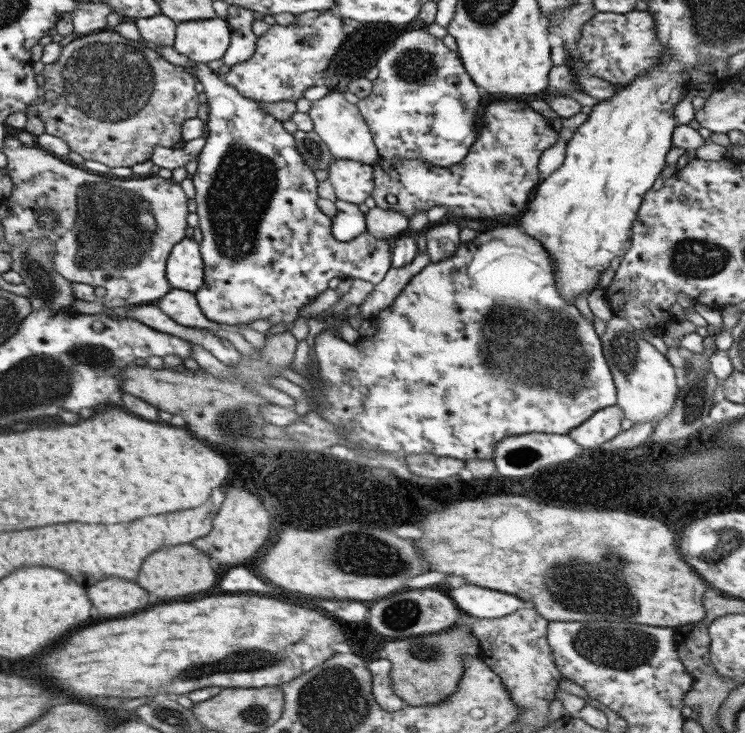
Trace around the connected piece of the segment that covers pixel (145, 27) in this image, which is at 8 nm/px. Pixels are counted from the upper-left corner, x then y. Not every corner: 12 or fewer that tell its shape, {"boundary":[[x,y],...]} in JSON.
{"boundary":[[163,13],[137,18],[143,43],[172,46],[176,22]]}

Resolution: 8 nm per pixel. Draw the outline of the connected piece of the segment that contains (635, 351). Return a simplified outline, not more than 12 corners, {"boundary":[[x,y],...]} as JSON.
{"boundary":[[623,318],[600,343],[616,405],[658,422],[679,394],[673,366]]}

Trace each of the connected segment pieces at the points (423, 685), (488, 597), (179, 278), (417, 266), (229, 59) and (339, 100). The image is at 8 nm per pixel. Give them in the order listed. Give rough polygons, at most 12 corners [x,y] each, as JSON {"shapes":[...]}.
{"shapes":[[[469,626],[385,640],[392,691],[407,706],[457,688]],[[474,584],[445,593],[468,616],[508,615],[525,601]],[[197,242],[171,248],[165,277],[172,289],[194,293],[203,284]],[[427,252],[390,268],[358,305],[363,319],[393,302],[409,279],[427,265]],[[227,4],[230,67],[253,56],[253,11]],[[329,91],[311,102],[312,130],[333,159],[379,156],[356,105]]]}

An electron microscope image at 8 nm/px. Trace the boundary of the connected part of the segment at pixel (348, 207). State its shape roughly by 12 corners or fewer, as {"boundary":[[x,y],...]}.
{"boundary":[[335,199],[331,234],[347,243],[366,230],[357,205]]}

